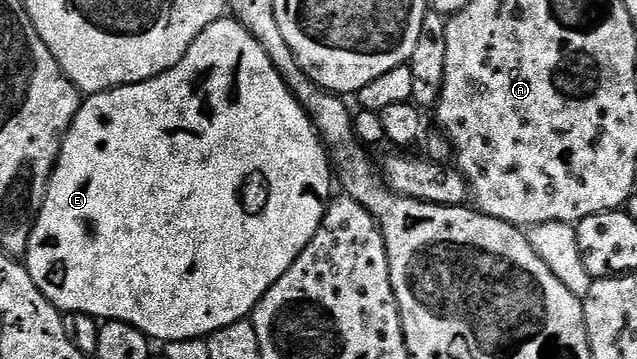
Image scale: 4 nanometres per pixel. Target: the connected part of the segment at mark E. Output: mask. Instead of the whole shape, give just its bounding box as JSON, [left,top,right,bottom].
[26,19,334,342]

